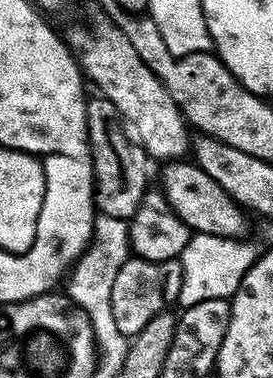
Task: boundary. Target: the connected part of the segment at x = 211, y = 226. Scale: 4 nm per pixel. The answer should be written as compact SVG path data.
M168 160L160 170L159 189L163 190L170 208L188 226L189 230L198 234L222 236L223 238L243 239L248 230L248 218L243 206L237 204L222 184L206 176L202 168L192 160Z

